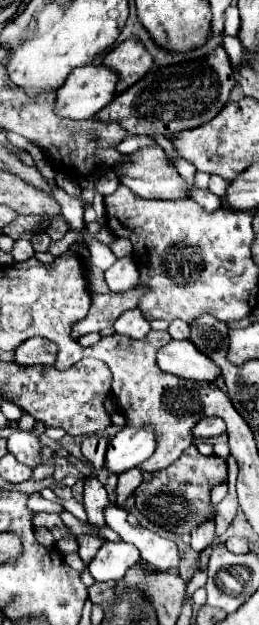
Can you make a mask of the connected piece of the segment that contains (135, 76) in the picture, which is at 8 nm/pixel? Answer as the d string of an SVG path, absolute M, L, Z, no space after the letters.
M131 37L111 49L105 55L103 65L119 73L117 93L121 93L153 69L153 57L137 37Z

